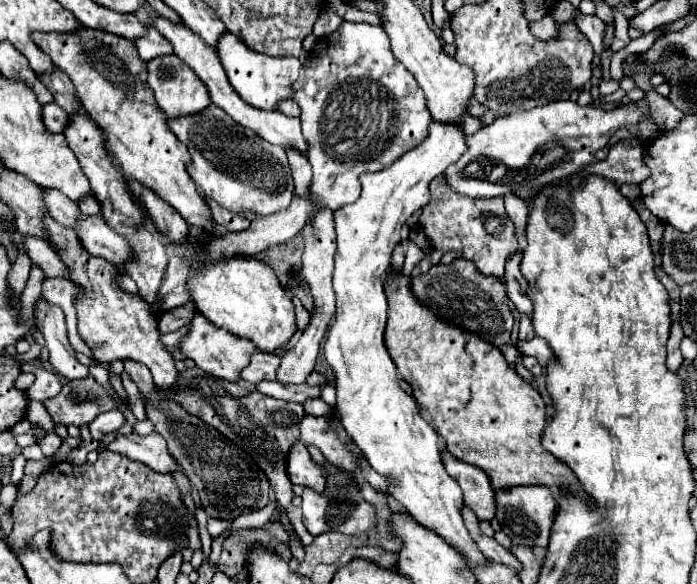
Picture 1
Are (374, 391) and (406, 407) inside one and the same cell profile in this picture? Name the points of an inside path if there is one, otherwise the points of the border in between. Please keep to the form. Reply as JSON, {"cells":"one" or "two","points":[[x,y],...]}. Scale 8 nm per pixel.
{"cells":"one","points":[[391,394]]}

